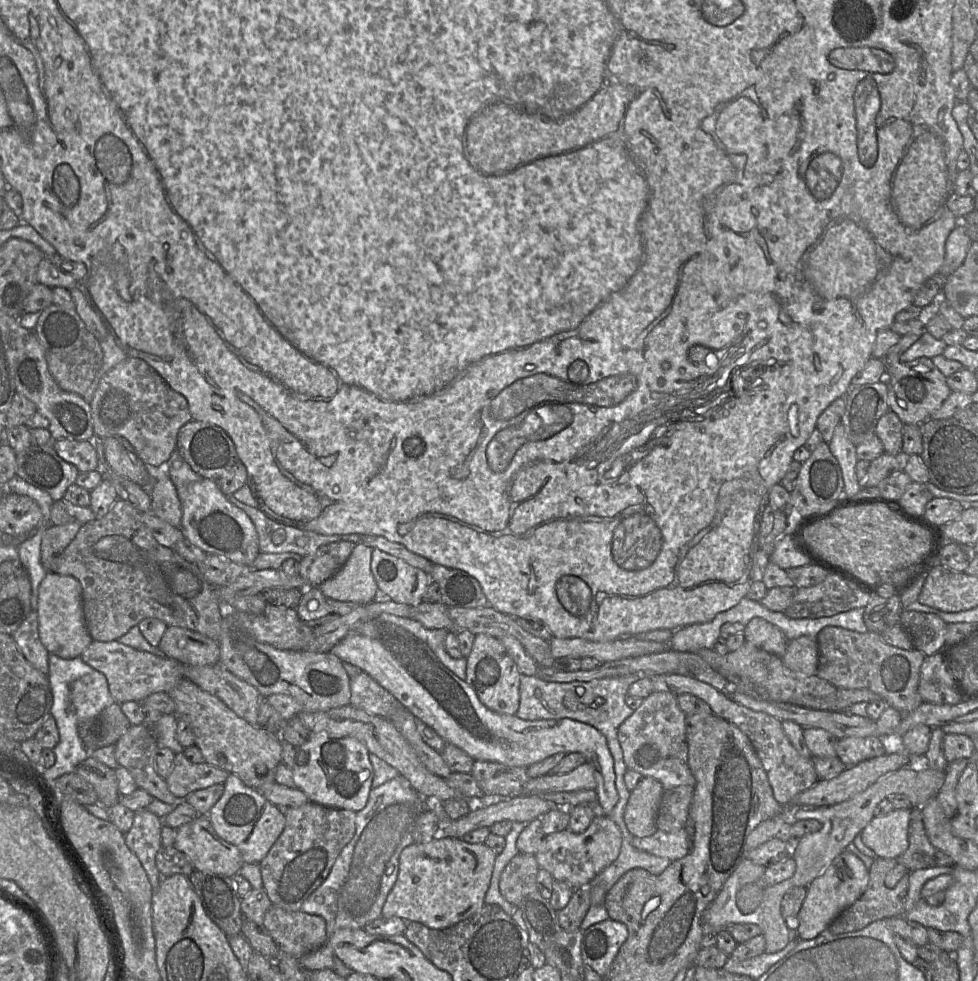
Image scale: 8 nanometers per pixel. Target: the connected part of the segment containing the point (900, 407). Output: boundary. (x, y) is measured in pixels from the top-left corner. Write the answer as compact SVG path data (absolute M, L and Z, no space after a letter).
M927 357L891 365L883 381L888 388L889 408L897 414L903 424L921 425L931 419L931 414L941 407L951 393L947 377Z

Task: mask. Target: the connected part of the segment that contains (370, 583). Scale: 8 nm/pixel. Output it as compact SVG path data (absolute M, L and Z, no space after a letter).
M357 544L346 563L329 579L321 583L318 588L327 599L353 602L367 605L379 595L379 589L371 572L372 549L370 546Z

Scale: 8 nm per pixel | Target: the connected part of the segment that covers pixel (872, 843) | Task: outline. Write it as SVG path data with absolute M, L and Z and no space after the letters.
M893 809L888 814L874 817L860 832L862 841L879 858L897 859L908 846L908 824L911 809Z

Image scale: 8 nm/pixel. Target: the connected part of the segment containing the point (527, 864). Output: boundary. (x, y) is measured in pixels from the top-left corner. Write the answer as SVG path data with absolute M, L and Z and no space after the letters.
M518 853L514 856L500 876L499 890L505 900L517 906L525 896L537 891L539 870L534 855Z

